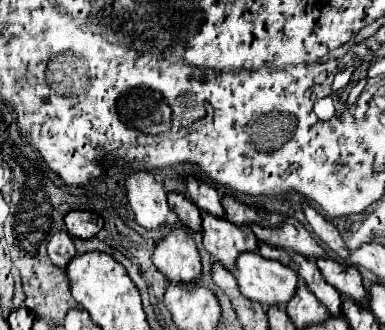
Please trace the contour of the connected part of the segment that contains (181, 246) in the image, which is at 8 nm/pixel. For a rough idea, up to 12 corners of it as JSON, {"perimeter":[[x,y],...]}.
{"perimeter":[[177,228],[153,252],[173,284],[201,278],[201,258],[187,230]]}

